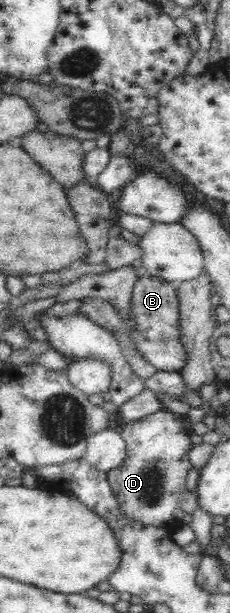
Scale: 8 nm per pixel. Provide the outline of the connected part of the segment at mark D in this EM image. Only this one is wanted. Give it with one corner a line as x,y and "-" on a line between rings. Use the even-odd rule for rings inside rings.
164,409
137,422
120,425
126,454
121,466
109,470
106,477
119,511
127,521
170,532
182,524
185,513
180,502
183,494
190,491
186,476
191,466
189,450
194,446
188,438
189,430
189,425
179,420
177,414

